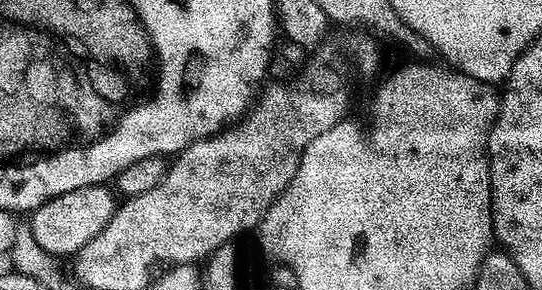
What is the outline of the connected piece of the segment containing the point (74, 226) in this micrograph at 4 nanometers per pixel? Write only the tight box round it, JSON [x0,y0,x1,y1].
[30,186,118,257]

